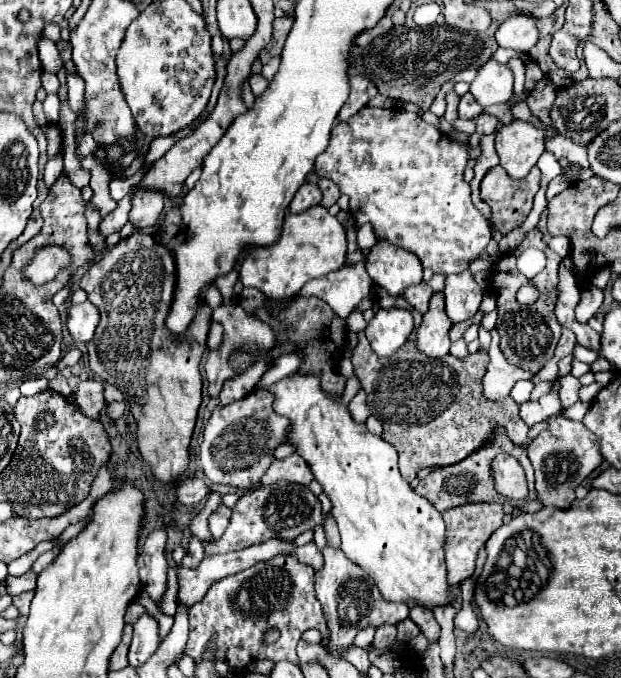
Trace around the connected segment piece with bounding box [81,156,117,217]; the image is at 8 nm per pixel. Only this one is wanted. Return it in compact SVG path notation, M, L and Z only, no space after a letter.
M87 156L81 166L85 166L91 172L91 182L89 186L93 188L93 198L91 202L97 204L100 215L104 217L109 212L115 210L117 202L111 200L109 196L109 182L111 182L111 172L107 168L103 168L101 164L97 164L95 156Z

